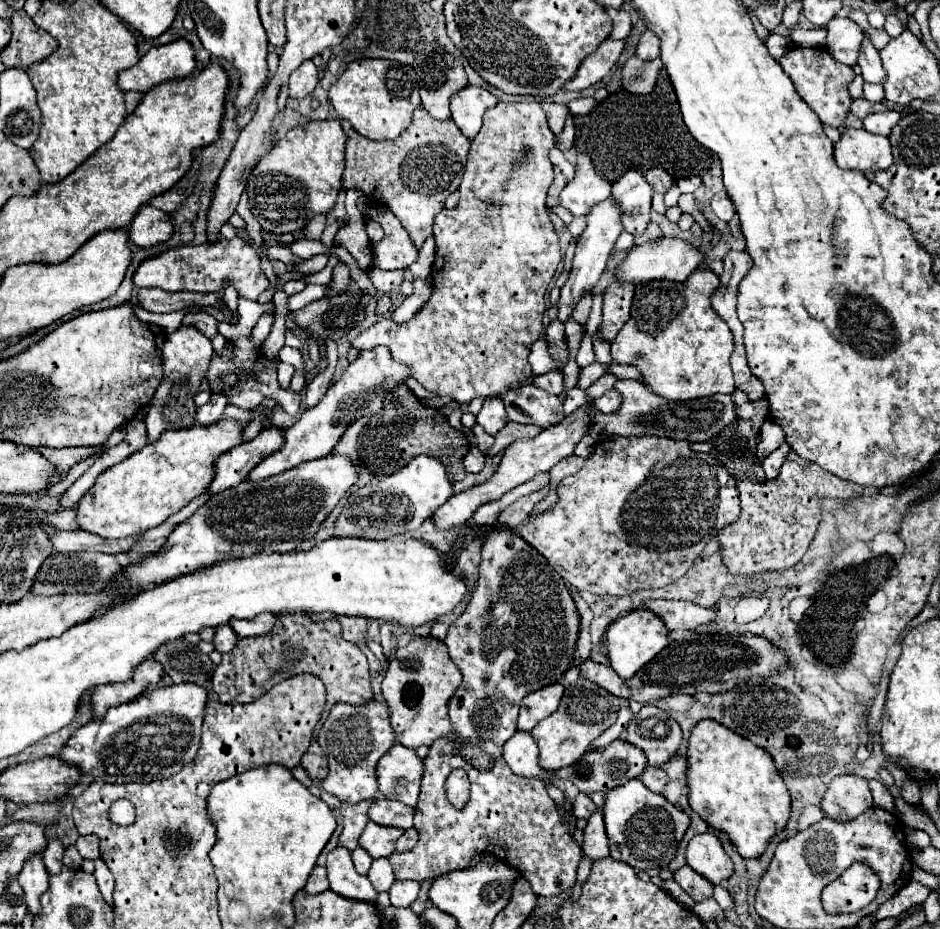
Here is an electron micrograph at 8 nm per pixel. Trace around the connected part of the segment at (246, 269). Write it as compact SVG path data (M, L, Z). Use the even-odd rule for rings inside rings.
M220 238L216 244L202 244L202 246L178 246L170 248L158 256L146 258L136 268L132 282L136 288L162 288L168 292L178 290L192 290L192 292L218 292L224 286L224 280L234 284L238 294L256 300L260 292L264 292L270 282L260 268L260 256L252 246L248 246L242 238Z

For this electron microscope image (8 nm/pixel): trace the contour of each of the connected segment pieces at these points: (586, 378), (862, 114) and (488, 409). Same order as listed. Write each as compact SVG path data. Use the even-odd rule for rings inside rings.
M594 362L592 366L586 366L586 368L582 368L580 370L580 382L578 382L578 386L582 388L582 390L586 390L592 382L596 382L602 374L606 374L610 368L606 366L606 364L598 364L598 362Z
M864 98L854 100L852 106L850 106L850 112L858 118L866 118L868 114L874 114L874 112L880 112L880 110L888 110L888 108L884 104L874 104L874 102L868 102Z
M488 398L484 400L484 406L482 410L478 412L476 416L478 424L492 436L496 436L508 422L508 416L506 416L506 410L502 408L502 400L500 398Z

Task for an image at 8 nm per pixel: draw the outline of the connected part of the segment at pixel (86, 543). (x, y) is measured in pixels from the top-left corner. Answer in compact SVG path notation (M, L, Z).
M52 528L48 530L48 538L54 544L56 552L92 550L92 552L118 554L118 552L128 552L130 546L138 542L138 536L130 536L124 540L106 540L84 530L52 530Z

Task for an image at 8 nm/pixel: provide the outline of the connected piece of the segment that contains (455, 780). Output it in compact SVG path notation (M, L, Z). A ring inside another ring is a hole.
M456 768L456 770L450 772L444 788L446 788L448 800L450 800L456 808L462 808L462 806L468 802L470 780L468 780L468 774L466 774L462 768Z

